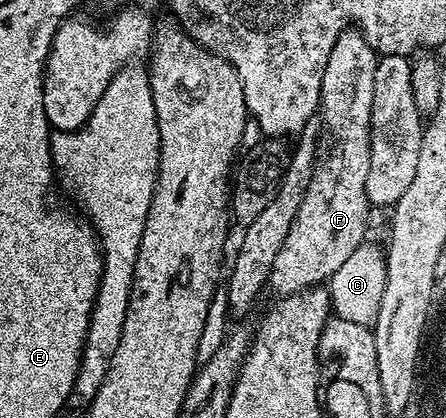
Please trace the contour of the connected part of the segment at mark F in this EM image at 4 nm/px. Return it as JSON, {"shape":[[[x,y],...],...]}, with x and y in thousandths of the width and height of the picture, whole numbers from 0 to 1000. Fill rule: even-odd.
{"shape":[[[776,72],[760,81],[760,91],[751,96],[751,110],[742,110],[742,139],[733,139],[733,167],[724,167],[724,196],[720,199],[720,254],[715,261],[715,285],[724,299],[726,323],[738,323],[738,356],[726,356],[724,371],[702,397],[702,423],[688,445],[688,455],[679,464],[679,483],[670,483],[670,512],[661,512],[661,531],[652,531],[652,550],[643,550],[643,572],[635,577],[635,591],[626,598],[626,610],[617,617],[617,636],[608,636],[608,656],[603,658],[601,696],[621,699],[623,711],[650,708],[664,699],[679,696],[682,689],[720,684],[735,672],[738,663],[751,656],[751,646],[760,646],[760,636],[769,636],[769,627],[778,627],[778,617],[787,617],[787,608],[796,608],[796,598],[807,584],[821,581],[823,565],[818,553],[827,545],[827,505],[832,490],[823,474],[823,407],[832,397],[832,263],[836,261],[836,227],[841,225],[841,177],[845,175],[848,127],[839,124],[836,112],[823,100],[816,81],[798,72]]]}

